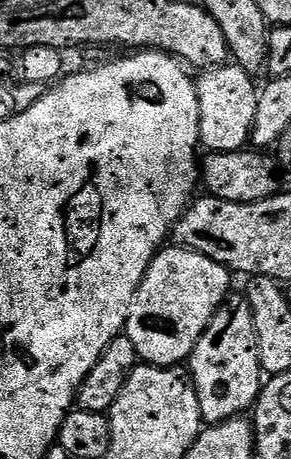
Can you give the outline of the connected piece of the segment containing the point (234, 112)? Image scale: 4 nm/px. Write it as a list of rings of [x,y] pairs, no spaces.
[[[227,62],[221,68],[208,68],[197,77],[198,85],[198,138],[201,147],[207,153],[241,152],[251,143],[258,105],[259,89],[254,88],[255,77],[233,62]]]

